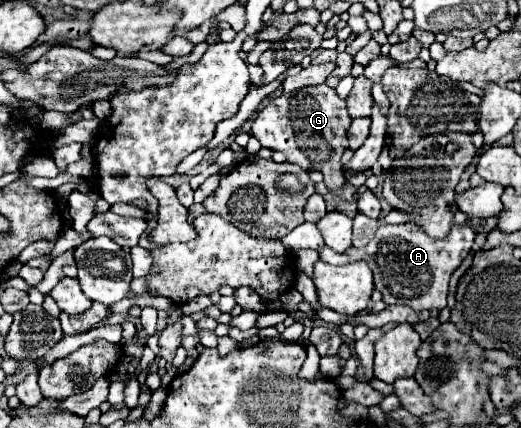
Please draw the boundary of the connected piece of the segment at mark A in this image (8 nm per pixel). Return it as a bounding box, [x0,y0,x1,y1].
[320,222,474,310]

